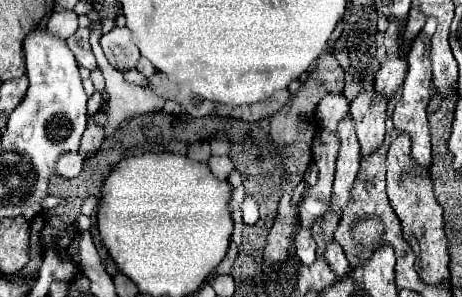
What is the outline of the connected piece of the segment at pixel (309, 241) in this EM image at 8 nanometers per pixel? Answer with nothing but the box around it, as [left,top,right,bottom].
[295,229,315,265]

